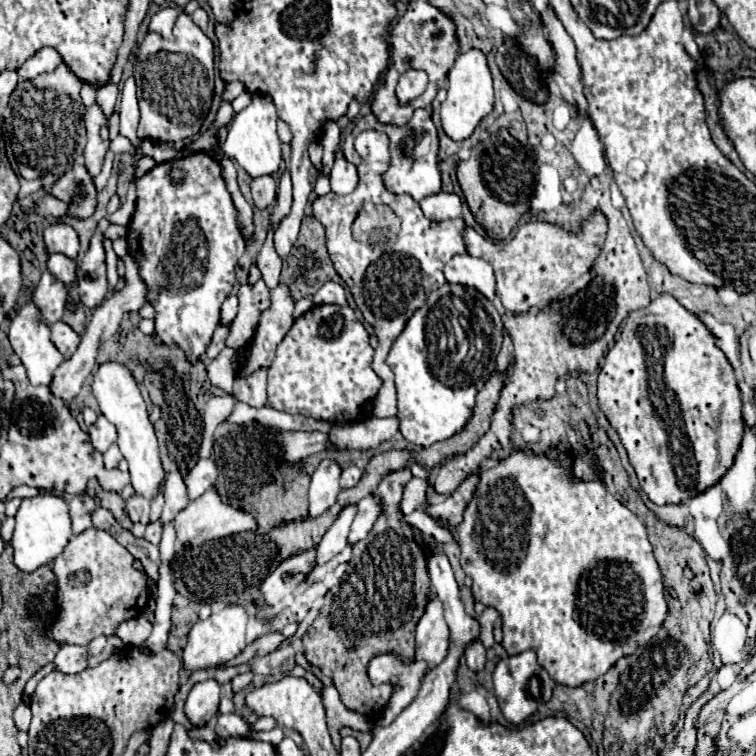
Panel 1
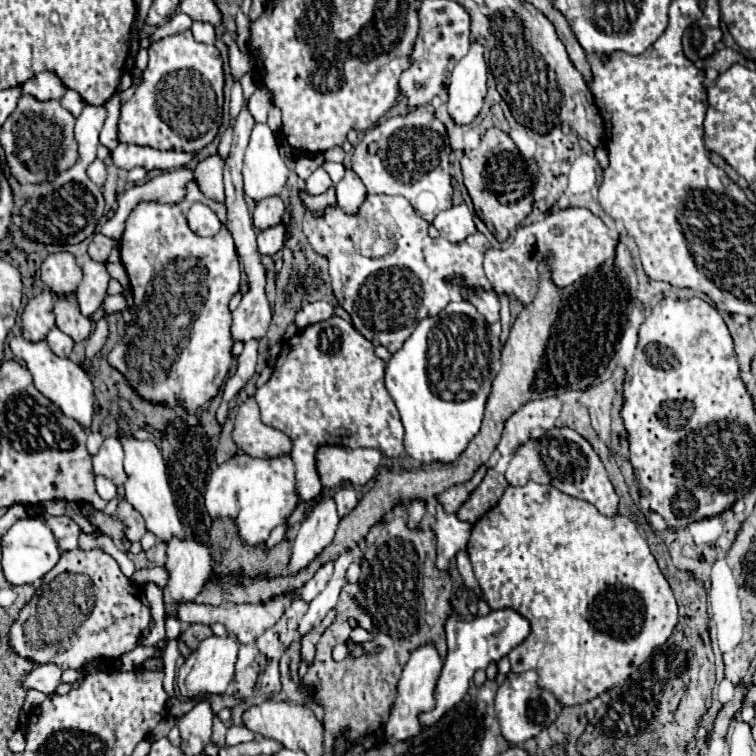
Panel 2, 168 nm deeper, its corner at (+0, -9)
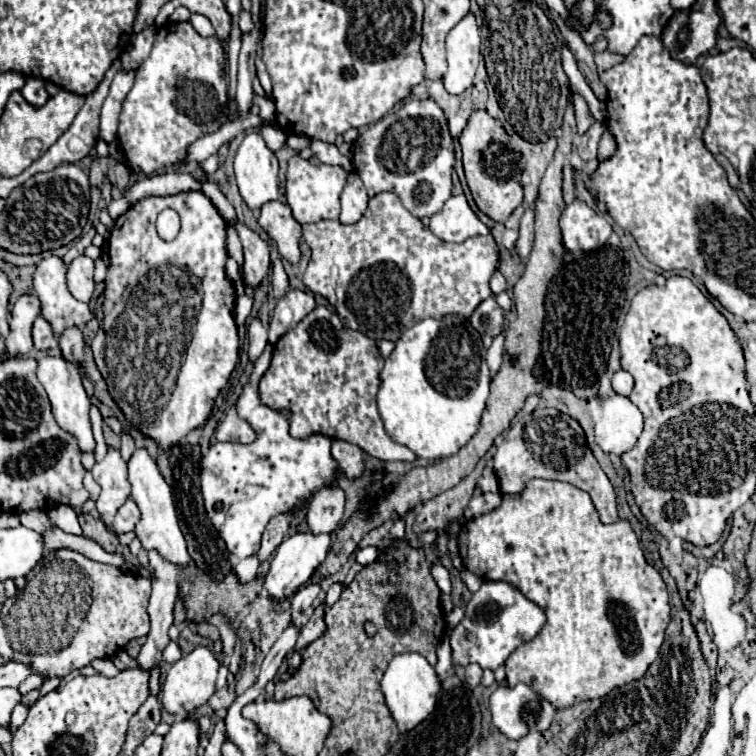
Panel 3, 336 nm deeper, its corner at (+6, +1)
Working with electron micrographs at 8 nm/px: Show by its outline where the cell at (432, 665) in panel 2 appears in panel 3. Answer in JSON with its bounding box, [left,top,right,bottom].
[380,653,440,731]

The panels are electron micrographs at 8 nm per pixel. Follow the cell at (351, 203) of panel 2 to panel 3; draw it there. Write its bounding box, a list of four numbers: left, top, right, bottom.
[340,173,368,223]

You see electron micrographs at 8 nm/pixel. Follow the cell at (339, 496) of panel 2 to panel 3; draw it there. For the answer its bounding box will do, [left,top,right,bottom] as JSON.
[306,485,346,533]

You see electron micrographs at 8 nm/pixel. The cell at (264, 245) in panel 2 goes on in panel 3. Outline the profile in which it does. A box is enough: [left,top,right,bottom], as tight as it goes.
[234,221,270,289]

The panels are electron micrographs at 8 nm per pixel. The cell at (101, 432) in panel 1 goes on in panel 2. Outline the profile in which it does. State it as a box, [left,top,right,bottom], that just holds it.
[92,437,128,499]

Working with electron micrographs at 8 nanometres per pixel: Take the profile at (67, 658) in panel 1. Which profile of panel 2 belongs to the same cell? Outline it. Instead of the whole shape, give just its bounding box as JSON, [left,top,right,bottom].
[22,663,62,695]

